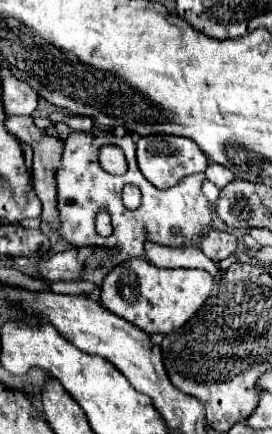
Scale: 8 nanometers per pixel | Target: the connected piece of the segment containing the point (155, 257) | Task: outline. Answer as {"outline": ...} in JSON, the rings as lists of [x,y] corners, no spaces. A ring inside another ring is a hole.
{"outline":[[[147,242],[145,252],[149,262],[159,268],[201,268],[201,270],[207,270],[213,278],[221,276],[221,270],[217,268],[217,264],[211,258],[207,258],[201,250],[195,250],[193,246],[169,248],[169,246]]]}

